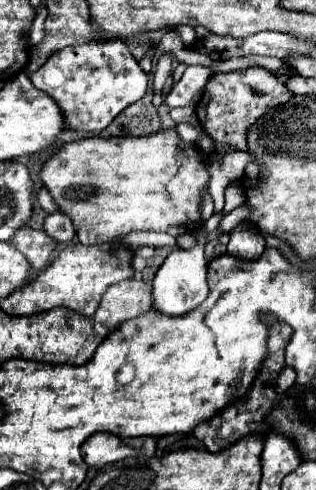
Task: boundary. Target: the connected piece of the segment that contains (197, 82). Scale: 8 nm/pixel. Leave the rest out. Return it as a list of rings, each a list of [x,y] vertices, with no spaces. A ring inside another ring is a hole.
[[[187,67],[183,77],[171,87],[165,103],[169,107],[183,107],[183,105],[197,105],[201,95],[203,95],[203,87],[207,83],[207,79],[211,77],[211,69],[209,67]]]

